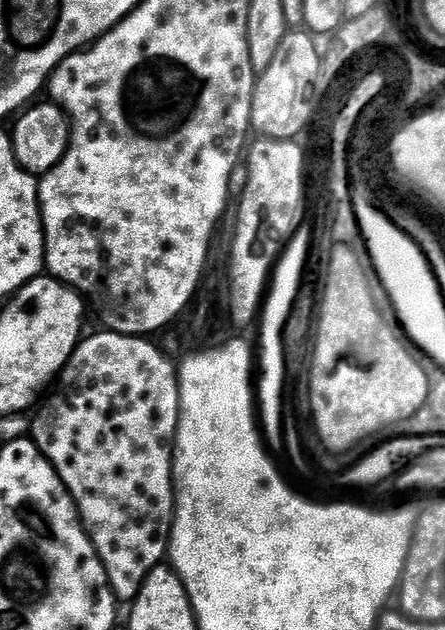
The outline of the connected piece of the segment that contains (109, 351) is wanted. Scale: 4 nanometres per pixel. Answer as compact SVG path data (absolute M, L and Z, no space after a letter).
M109 330L101 331L95 336L87 335L78 341L78 349L74 351L72 358L63 368L62 375L56 381L56 387L49 393L50 401L46 405L43 403L33 413L34 425L31 426L29 435L34 445L46 455L48 462L52 462L56 474L60 474L64 486L72 494L74 504L78 508L78 515L82 517L82 525L85 526L94 549L98 551L98 556L104 562L115 597L122 602L125 600L133 602L140 594L147 574L167 559L170 546L170 531L174 525L174 440L178 437L178 419L180 418L178 368L176 364L173 364L174 360L157 343L153 344L153 339L125 336Z

